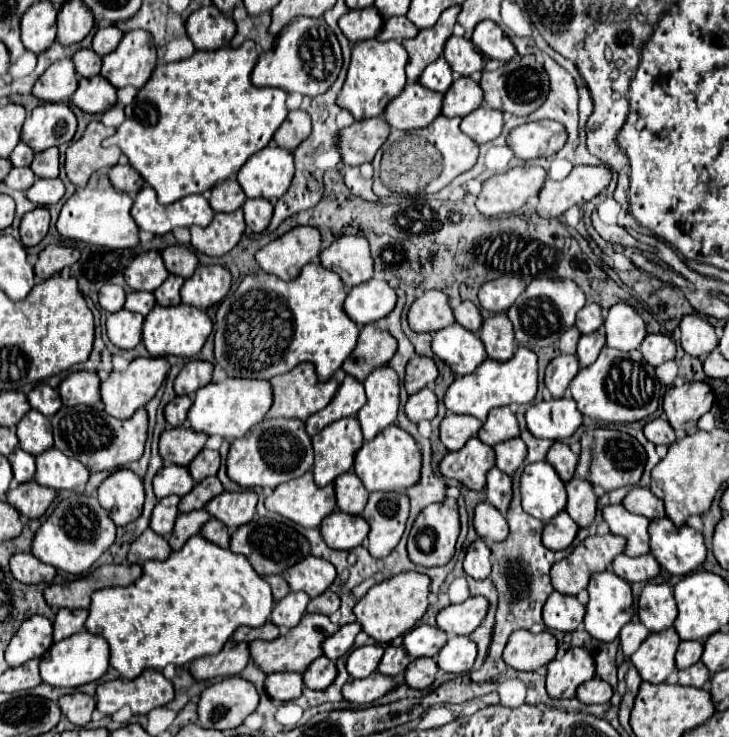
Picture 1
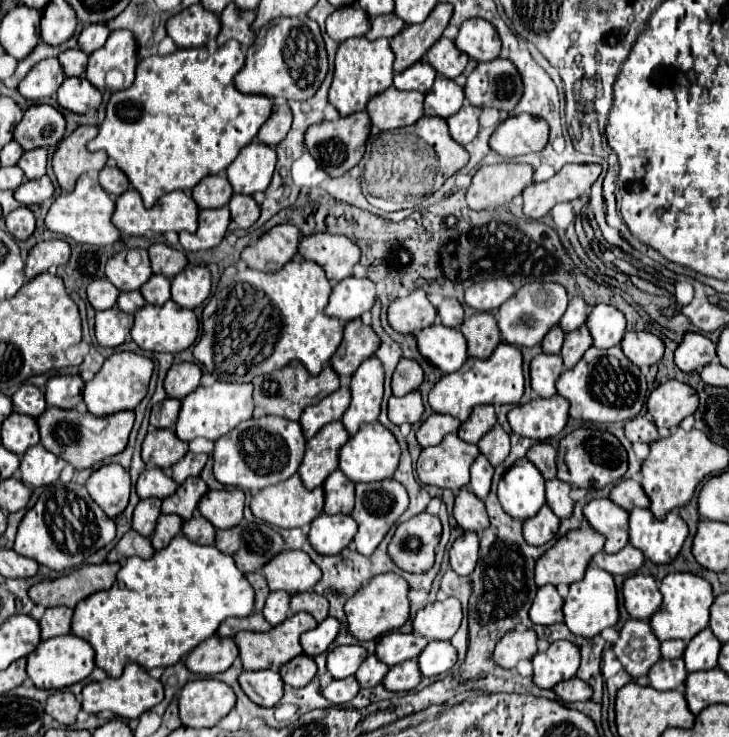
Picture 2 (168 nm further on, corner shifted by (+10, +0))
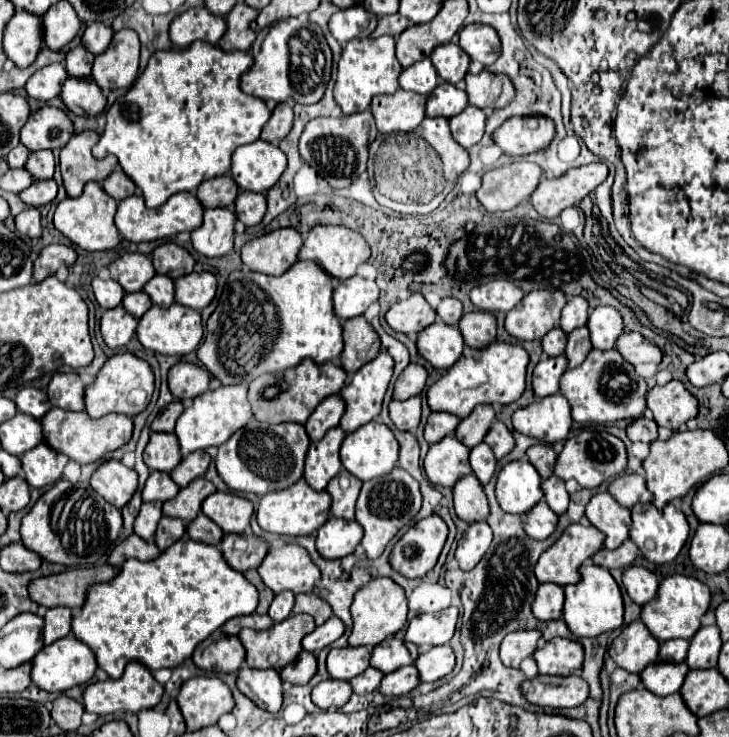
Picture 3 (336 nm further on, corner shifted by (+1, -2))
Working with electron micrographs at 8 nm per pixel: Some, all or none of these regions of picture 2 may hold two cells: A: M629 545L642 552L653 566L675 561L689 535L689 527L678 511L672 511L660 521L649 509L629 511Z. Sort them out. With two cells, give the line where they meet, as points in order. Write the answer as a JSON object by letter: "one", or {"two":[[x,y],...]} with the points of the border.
{"A":"one"}

